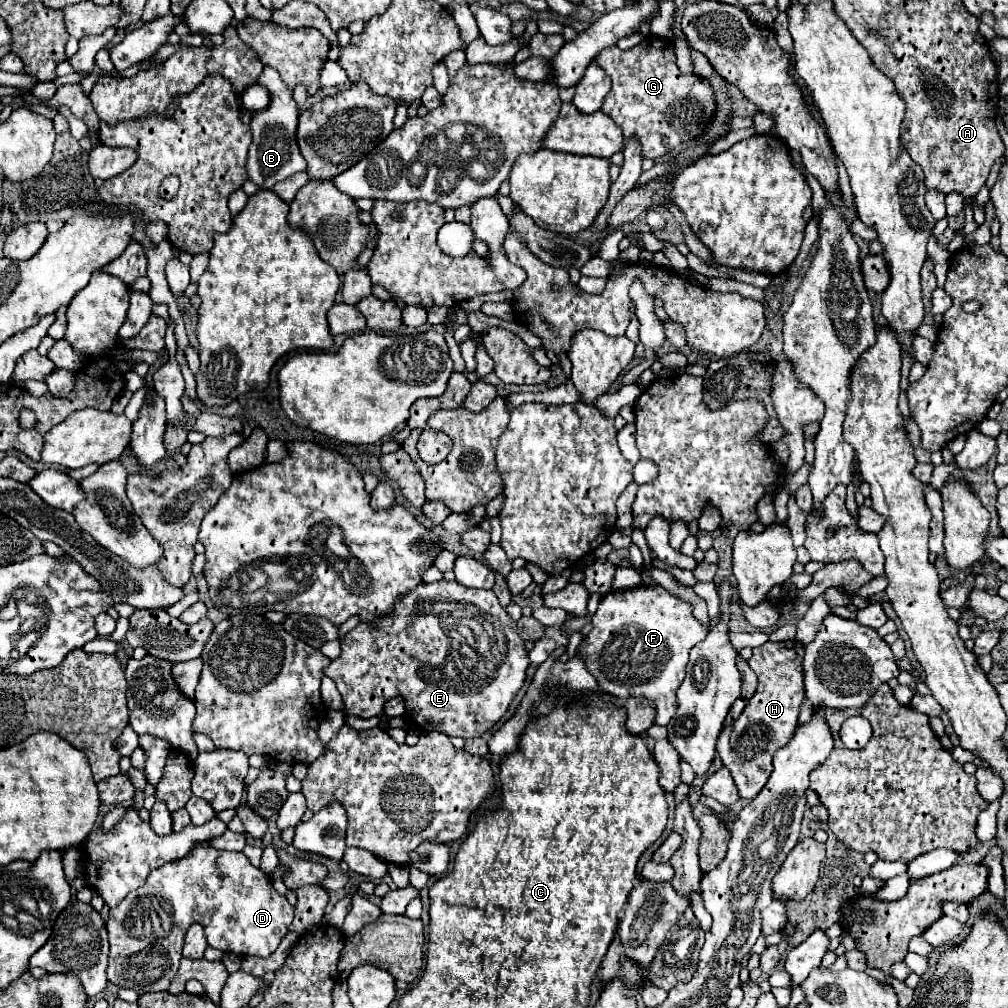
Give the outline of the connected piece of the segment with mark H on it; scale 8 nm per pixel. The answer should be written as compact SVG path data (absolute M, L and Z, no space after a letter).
M786 640L786 642L766 642L758 648L754 648L752 658L748 660L750 668L756 672L758 676L758 688L756 694L750 698L748 706L744 708L744 712L740 714L740 718L732 724L726 726L720 736L718 736L718 756L722 760L722 764L732 772L732 778L740 790L742 798L752 800L766 784L770 772L772 772L772 756L776 750L780 750L784 744L788 744L788 740L792 738L796 726L798 726L798 712L800 712L800 704L806 698L804 696L804 674L802 674L802 654L804 654L804 644L800 644L798 640Z

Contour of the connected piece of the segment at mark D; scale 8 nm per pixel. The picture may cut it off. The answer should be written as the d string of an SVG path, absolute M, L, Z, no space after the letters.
M198 844L188 856L154 868L138 890L132 890L116 908L110 910L106 922L110 940L108 980L116 986L132 988L138 994L168 990L170 980L178 970L176 962L180 962L182 956L184 936L194 922L204 926L210 948L232 952L236 956L270 956L286 936L292 920L294 908L274 890L270 876L260 868L254 868L242 852L216 850L210 844Z

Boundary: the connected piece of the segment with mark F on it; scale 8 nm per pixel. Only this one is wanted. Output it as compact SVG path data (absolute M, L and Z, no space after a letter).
M636 586L602 596L592 616L594 630L584 636L580 656L598 686L612 696L642 696L656 704L656 724L668 724L676 714L676 688L684 680L688 652L708 630L692 616L692 604L662 586Z

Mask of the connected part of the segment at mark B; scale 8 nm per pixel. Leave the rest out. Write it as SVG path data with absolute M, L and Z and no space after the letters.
M270 66L264 68L258 84L262 84L270 90L270 104L266 110L256 112L250 122L252 144L250 144L250 156L248 156L248 176L258 188L272 190L276 182L280 182L296 172L306 170L306 164L304 164L304 158L296 144L298 108L292 98L292 90L280 80L280 74Z

